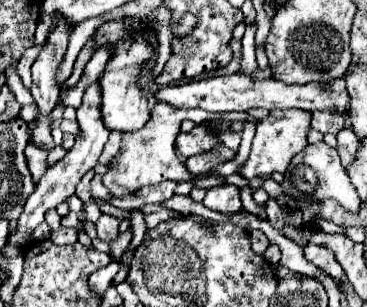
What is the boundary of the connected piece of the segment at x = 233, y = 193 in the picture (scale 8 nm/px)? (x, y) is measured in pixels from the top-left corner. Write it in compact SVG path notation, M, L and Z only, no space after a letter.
M214 186L206 192L204 206L220 214L238 214L240 212L240 192L236 186Z

